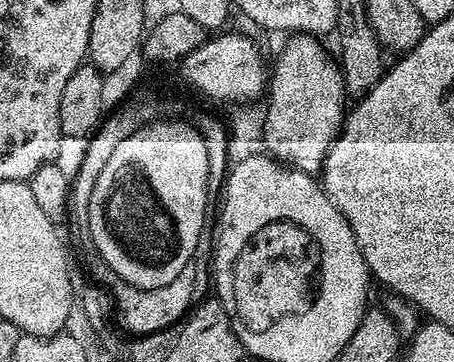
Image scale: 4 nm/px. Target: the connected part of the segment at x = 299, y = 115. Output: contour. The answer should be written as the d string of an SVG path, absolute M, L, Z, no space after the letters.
M297 34L288 39L275 62L275 71L272 69L269 74L263 145L270 157L315 176L322 171L329 148L343 128L343 72L338 61L334 57L327 58L319 47L318 37Z

